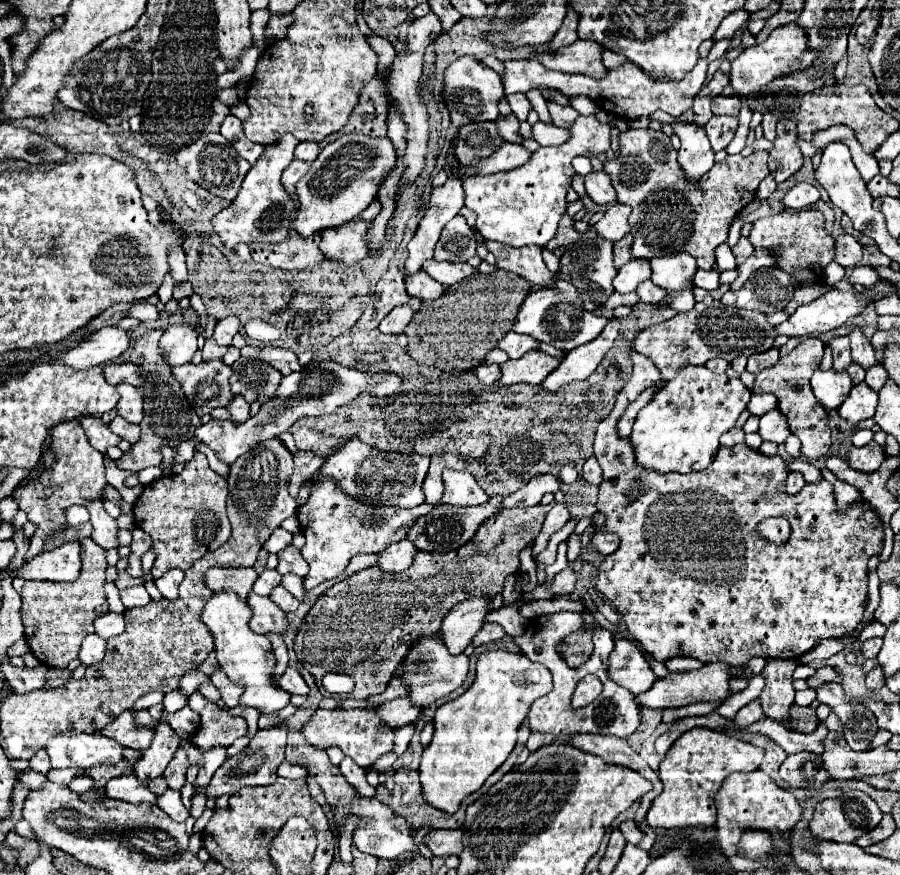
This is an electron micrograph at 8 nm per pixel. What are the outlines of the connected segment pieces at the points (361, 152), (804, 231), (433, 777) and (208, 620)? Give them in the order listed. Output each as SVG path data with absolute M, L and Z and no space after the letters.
M345 134L339 140L327 144L309 172L295 184L297 194L297 218L295 232L303 238L323 232L327 228L343 226L365 210L373 200L383 176L395 164L395 148L389 138L371 138L363 134Z
M781 210L777 214L759 218L753 222L749 240L755 248L767 248L779 256L779 268L791 274L793 288L799 290L805 282L819 282L823 278L825 266L833 260L833 244L835 240L823 228L823 214L819 210L801 210L787 212Z
M507 650L483 652L471 688L435 712L435 736L423 750L419 766L423 800L437 810L455 814L463 798L477 792L507 760L531 704L547 692L551 692L551 674L543 664Z
M219 590L213 592L211 600L205 604L201 620L207 624L209 632L213 634L215 642L215 654L219 660L221 670L229 676L233 682L243 682L245 692L241 696L241 704L257 708L261 714L269 714L275 710L281 710L289 704L289 694L277 686L273 686L273 670L275 670L275 658L271 656L271 642L263 634L255 634L249 628L253 612L251 606L239 598L231 590Z

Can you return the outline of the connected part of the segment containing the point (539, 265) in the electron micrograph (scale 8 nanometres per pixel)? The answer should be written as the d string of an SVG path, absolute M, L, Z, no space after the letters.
M487 240L487 250L497 258L497 268L509 270L521 278L525 278L533 288L543 288L553 284L553 274L547 270L539 246L523 246L509 248L507 244L497 244Z

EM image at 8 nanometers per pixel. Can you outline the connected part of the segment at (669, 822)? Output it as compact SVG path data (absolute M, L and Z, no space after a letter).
M693 728L679 736L659 764L659 778L663 782L661 796L655 798L647 812L651 828L687 828L687 826L713 826L717 810L713 798L723 780L733 772L757 770L763 760L763 748L743 742L735 736L715 732L709 728Z

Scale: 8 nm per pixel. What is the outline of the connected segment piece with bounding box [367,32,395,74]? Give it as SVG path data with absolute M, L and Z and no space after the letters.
M369 32L369 34L367 34L367 44L377 52L377 56L379 56L379 72L383 74L383 72L391 66L393 58L395 58L395 48L393 48L393 44L391 44L387 38L381 38L381 36L375 34L375 32Z

